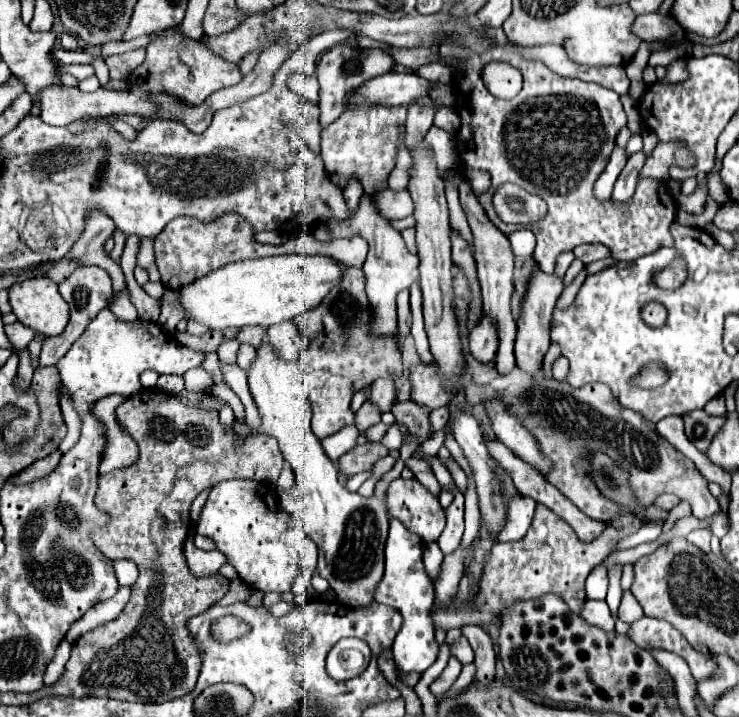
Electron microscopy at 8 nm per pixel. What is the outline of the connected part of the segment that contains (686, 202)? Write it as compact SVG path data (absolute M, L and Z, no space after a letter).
M706 185L696 189L690 197L680 197L678 199L680 203L680 209L688 211L688 213L694 213L694 215L700 215L704 213L704 203L706 203Z

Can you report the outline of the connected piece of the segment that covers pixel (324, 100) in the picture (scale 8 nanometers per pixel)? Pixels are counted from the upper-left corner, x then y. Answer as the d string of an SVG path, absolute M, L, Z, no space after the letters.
M336 45L328 49L316 67L316 77L320 81L320 127L326 129L344 113L344 99L348 97L348 91L352 91L352 87L358 87L358 83L392 71L394 65L394 57L382 49L360 49L350 45Z

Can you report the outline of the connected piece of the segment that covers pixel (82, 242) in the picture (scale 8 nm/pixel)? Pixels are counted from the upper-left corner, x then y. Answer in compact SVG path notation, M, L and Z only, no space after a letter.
M92 213L88 217L86 231L80 235L76 245L68 253L70 259L76 259L76 261L80 261L84 265L98 265L104 271L108 271L108 275L114 281L114 295L112 295L108 307L114 303L114 297L120 295L126 289L122 269L116 267L116 263L104 251L104 241L108 237L112 237L114 231L116 231L116 225L112 223L112 219L108 219L104 213Z

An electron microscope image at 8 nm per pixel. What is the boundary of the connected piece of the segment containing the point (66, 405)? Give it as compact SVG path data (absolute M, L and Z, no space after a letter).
M62 385L62 399L60 399L60 407L62 407L62 415L64 415L64 421L66 421L66 427L68 427L68 435L64 437L64 441L60 443L60 451L62 453L66 453L66 451L70 451L74 445L76 445L76 441L80 439L80 429L82 429L82 419L80 419L80 415L78 415L78 409L76 409L76 405L74 405L74 401L72 401L72 395L68 393L68 389L66 389L66 385Z

